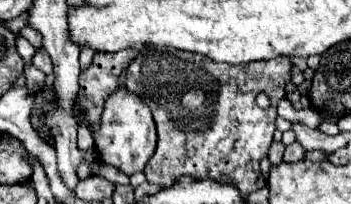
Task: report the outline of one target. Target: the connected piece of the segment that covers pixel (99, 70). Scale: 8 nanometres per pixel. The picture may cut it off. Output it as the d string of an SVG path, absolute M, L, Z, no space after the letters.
M125 48L117 54L95 54L91 66L81 72L81 94L77 98L77 110L83 102L85 114L91 122L91 132L99 122L99 114L103 112L105 96L109 96L119 86L119 76L131 64L133 58L137 58L135 48Z

